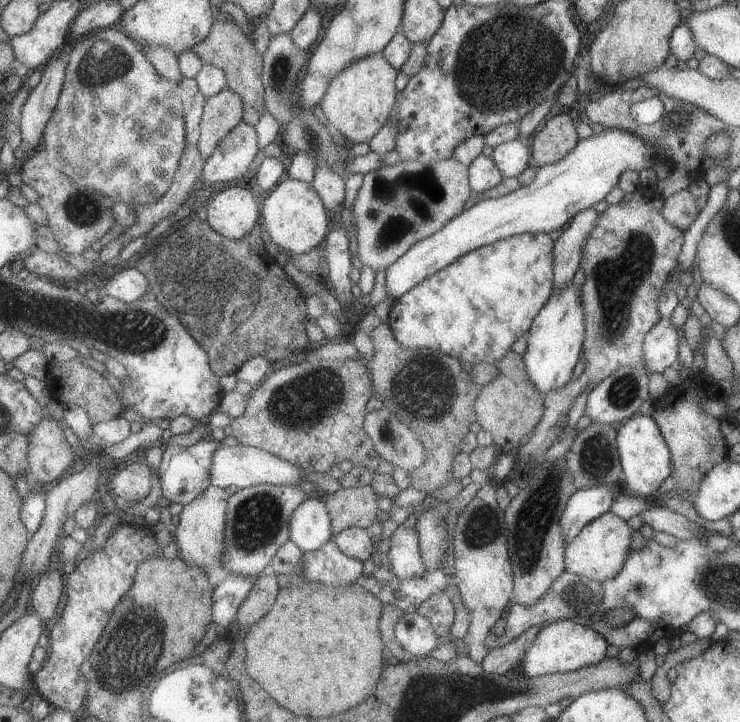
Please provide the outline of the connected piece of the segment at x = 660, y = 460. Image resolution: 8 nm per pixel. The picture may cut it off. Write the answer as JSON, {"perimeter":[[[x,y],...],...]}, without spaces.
{"perimeter":[[[637,413],[623,423],[615,426],[616,447],[623,473],[621,490],[640,497],[652,497],[658,486],[670,476],[670,452],[664,443],[655,421],[649,416]]]}

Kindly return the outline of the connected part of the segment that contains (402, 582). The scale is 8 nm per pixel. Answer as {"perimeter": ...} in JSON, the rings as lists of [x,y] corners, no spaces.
{"perimeter":[[[437,569],[434,571],[425,571],[420,577],[414,579],[400,579],[395,576],[389,581],[377,581],[374,577],[366,578],[363,574],[356,580],[364,589],[374,594],[382,603],[393,604],[404,613],[416,612],[417,607],[430,596],[437,593],[446,593],[445,586],[449,582],[447,571]]]}

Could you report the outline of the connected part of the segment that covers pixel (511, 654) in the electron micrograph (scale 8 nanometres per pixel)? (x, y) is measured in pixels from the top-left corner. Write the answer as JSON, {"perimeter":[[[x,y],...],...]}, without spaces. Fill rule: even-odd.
{"perimeter":[[[537,625],[530,626],[508,643],[501,647],[489,648],[489,652],[480,662],[486,673],[504,675],[507,670],[517,666],[522,661],[522,652],[530,645],[540,631]]]}

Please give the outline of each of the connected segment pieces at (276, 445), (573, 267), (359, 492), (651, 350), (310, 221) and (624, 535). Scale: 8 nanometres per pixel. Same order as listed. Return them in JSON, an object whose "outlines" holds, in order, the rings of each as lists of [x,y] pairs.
{"outlines":[[[[359,358],[323,363],[306,360],[294,365],[286,363],[265,382],[261,381],[252,388],[243,414],[232,418],[228,425],[230,435],[239,445],[264,450],[307,472],[327,473],[331,466],[336,466],[341,460],[351,460],[352,464],[361,464],[370,472],[391,475],[395,467],[373,450],[371,439],[364,431],[365,403],[371,396],[374,396],[374,392],[370,372],[367,363]]],[[[584,208],[572,216],[563,232],[553,243],[552,283],[554,290],[562,289],[580,266],[580,254],[588,234],[594,229],[598,212]]],[[[346,487],[326,494],[325,506],[331,520],[330,532],[335,536],[349,527],[369,529],[377,516],[377,494],[370,487]]],[[[660,318],[644,336],[643,358],[644,368],[651,373],[662,373],[667,366],[675,366],[677,361],[677,345],[679,329],[668,318]]],[[[288,178],[276,184],[264,198],[259,220],[263,230],[269,234],[272,242],[277,244],[279,250],[288,255],[298,255],[319,246],[319,242],[325,240],[332,218],[311,186],[311,181]]],[[[611,511],[588,522],[573,540],[564,548],[564,567],[574,575],[602,583],[612,579],[623,566],[628,552],[631,550],[631,532],[633,530],[622,518]]]]}

